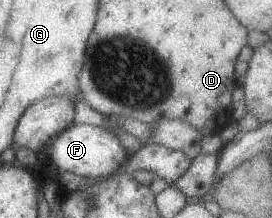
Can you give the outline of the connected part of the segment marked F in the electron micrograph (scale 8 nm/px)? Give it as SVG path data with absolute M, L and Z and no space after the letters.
M72 124L55 135L48 146L50 163L53 163L60 173L67 171L81 177L106 178L128 160L127 153L123 149L123 137L103 126Z

